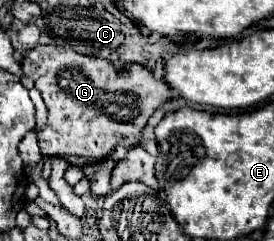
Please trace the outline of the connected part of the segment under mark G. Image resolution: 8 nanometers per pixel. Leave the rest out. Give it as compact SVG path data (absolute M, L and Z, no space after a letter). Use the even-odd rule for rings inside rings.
M34 47L24 55L22 69L34 81L48 109L46 125L38 133L42 155L62 157L74 163L76 159L98 163L116 145L138 145L146 121L160 105L172 99L172 89L166 81L156 79L142 65L130 65L126 71L118 71L106 59L84 57L62 47Z

